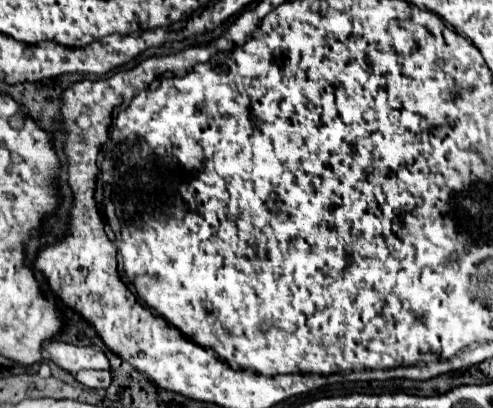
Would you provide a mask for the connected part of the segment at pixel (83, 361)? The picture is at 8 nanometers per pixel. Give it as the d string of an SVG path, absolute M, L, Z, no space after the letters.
M52 340L46 346L44 356L70 374L78 374L80 370L108 370L110 368L104 352L100 352L96 348L72 346L72 344L66 344L60 340Z

